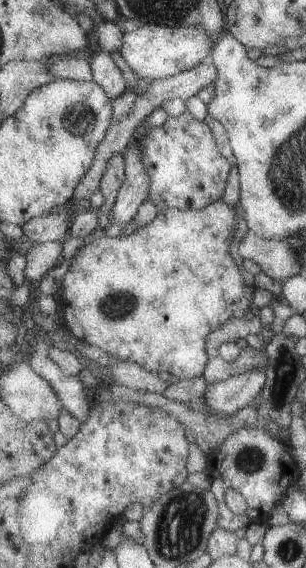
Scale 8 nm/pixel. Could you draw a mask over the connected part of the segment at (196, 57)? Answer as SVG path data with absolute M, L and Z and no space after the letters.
M146 24L124 34L124 46L120 54L140 79L154 81L172 78L208 62L216 46L216 42L206 34L204 26L172 28L172 26Z

